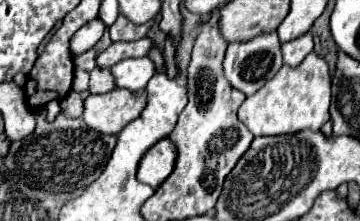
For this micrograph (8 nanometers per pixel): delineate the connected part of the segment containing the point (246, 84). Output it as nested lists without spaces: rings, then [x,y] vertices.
[[[276,32],[258,34],[256,38],[250,38],[248,42],[232,42],[224,58],[226,78],[236,90],[244,94],[254,94],[256,90],[260,90],[270,78],[274,78],[274,74],[280,68],[282,68],[282,52],[280,52],[280,40]]]

